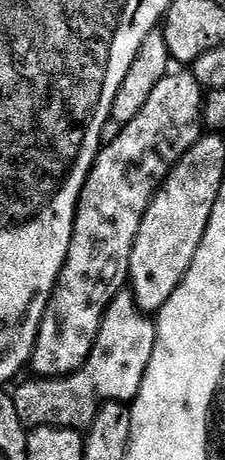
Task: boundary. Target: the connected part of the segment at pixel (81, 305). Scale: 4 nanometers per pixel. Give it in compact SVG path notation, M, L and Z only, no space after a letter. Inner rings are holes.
M168 72L161 80L161 84L157 84L157 88L153 88L153 92L149 95L149 101L145 103L145 108L141 108L141 112L137 112L137 116L124 125L123 131L117 136L112 143L104 145L99 151L99 155L95 157L95 167L89 172L89 176L85 180L85 188L81 192L81 200L79 207L75 213L75 223L73 224L73 240L69 244L69 252L65 256L65 264L59 273L57 284L51 293L49 304L45 308L45 316L41 320L41 328L37 332L37 340L35 347L31 353L30 369L35 369L34 373L39 376L62 376L71 374L74 370L79 370L85 364L85 360L89 356L89 352L93 348L93 344L97 340L97 332L101 328L101 320L105 316L105 312L109 308L111 301L116 298L120 290L128 285L131 269L129 268L129 260L133 256L133 244L137 240L137 228L141 228L141 220L145 216L145 212L149 208L149 204L155 199L155 193L159 191L167 173L174 168L181 156L185 156L185 152L189 152L189 148L193 148L193 144L198 138L202 138L205 133L203 125L203 100L205 91L199 85L199 81L195 79L195 75L190 72L184 74L175 74L176 72Z

